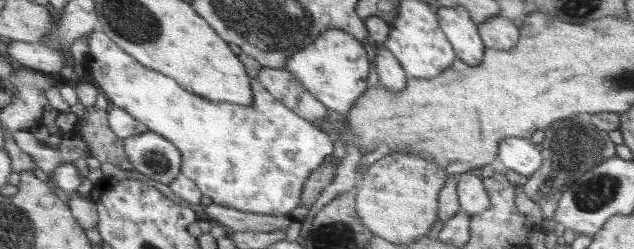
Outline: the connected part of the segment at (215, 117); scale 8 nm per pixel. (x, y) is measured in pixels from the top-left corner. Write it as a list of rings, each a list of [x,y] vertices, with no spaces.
[[[101,27],[90,35],[89,48],[85,62],[87,77],[102,89],[111,105],[126,108],[148,130],[174,143],[182,155],[181,174],[192,179],[199,191],[208,195],[216,205],[248,213],[289,215],[292,209],[302,205],[303,188],[310,175],[336,153],[332,136],[292,111],[283,101],[277,100],[257,78],[251,79],[255,94],[251,106],[218,103],[181,88],[171,76],[141,64]]]

